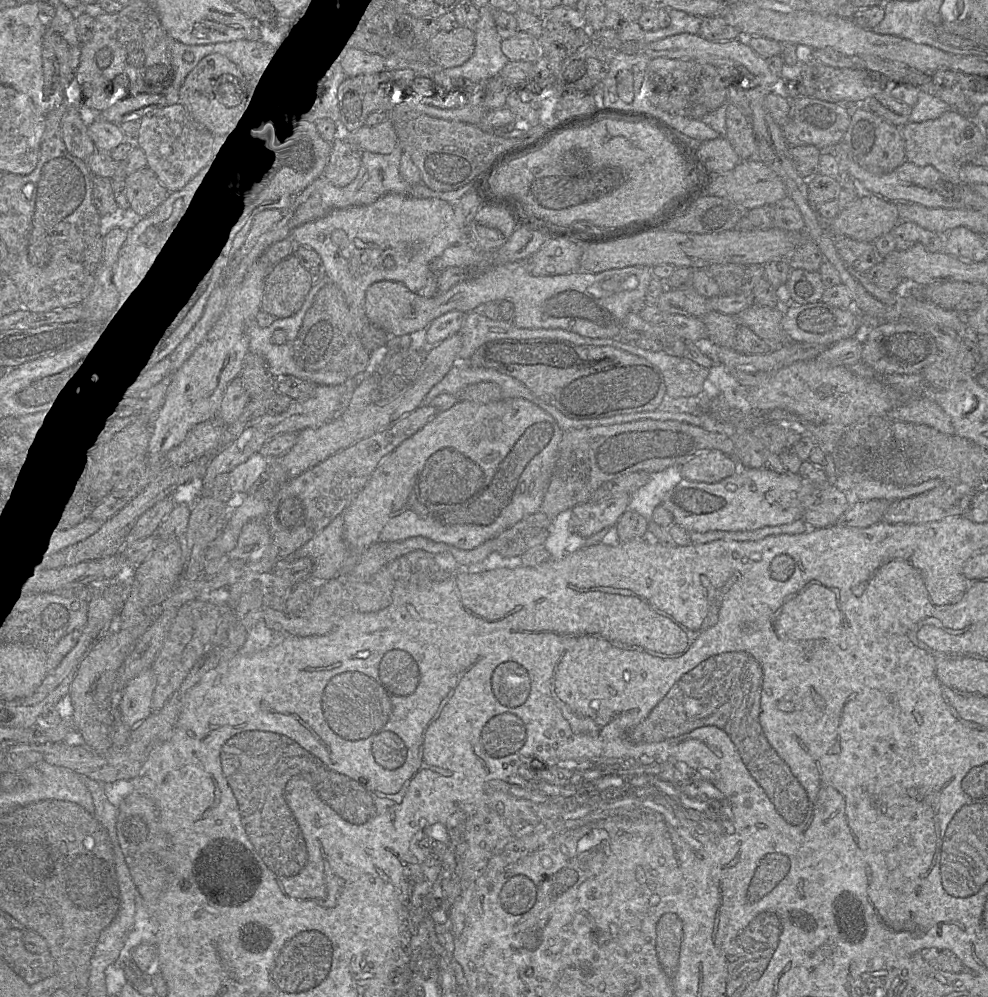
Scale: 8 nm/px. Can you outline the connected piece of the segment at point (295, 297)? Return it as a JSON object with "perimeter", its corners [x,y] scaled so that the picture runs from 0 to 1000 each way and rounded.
{"perimeter":[[[294,255],[278,265],[267,280],[263,312],[276,319],[294,317],[315,288],[311,270]]]}

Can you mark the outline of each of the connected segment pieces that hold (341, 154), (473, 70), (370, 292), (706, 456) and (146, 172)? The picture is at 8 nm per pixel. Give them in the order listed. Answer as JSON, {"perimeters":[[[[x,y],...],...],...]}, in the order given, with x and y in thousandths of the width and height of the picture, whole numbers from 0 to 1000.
{"perimeters":[[[[338,139],[331,163],[323,178],[338,187],[347,188],[358,181],[364,166],[363,156],[355,153],[345,139]]],[[[495,5],[485,8],[485,19],[480,27],[481,47],[477,57],[466,66],[448,69],[460,81],[490,83],[503,75],[515,61],[507,50],[504,34]]],[[[382,282],[376,285],[369,295],[369,314],[373,322],[391,332],[395,337],[415,336],[429,330],[437,323],[434,312],[425,311],[431,298],[416,293],[408,284],[400,282]]],[[[728,451],[709,453],[689,467],[692,480],[714,484],[729,483],[746,471],[746,462]]],[[[149,166],[128,176],[127,184],[132,209],[143,218],[155,213],[171,194]]]]}

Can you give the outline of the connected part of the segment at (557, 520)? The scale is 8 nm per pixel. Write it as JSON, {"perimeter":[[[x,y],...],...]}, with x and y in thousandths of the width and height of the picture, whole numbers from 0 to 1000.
{"perimeter":[[[578,511],[565,516],[559,521],[557,535],[551,544],[557,555],[557,561],[567,561],[593,549],[593,541],[578,529]]]}

